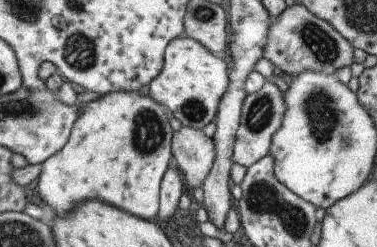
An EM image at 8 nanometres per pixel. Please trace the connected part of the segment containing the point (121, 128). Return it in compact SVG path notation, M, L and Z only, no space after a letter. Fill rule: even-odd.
M138 90L108 92L86 102L82 108L78 108L78 118L70 128L66 144L41 162L36 182L38 196L58 216L70 214L74 206L84 200L100 200L132 216L152 220L158 212L162 174L172 161L170 148L172 130L168 125L169 120L170 116L164 106L152 100L148 94L140 94Z

